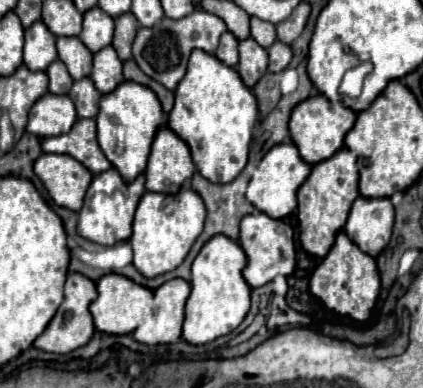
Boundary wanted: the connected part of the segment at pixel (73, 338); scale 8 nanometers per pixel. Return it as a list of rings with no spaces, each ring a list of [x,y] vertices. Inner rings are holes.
[[[68,273],[62,307],[58,307],[58,311],[56,311],[54,319],[48,323],[46,331],[34,341],[34,347],[48,351],[48,353],[60,353],[60,355],[70,353],[78,347],[84,347],[90,341],[90,337],[94,335],[94,323],[92,323],[92,315],[90,315],[88,307],[96,297],[98,297],[98,293],[96,293],[94,281],[90,281],[88,277],[84,277],[80,273]]]

